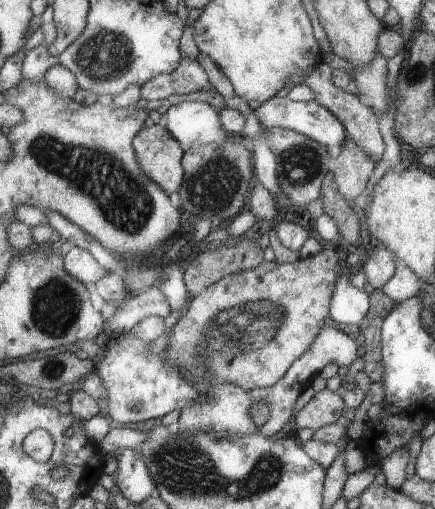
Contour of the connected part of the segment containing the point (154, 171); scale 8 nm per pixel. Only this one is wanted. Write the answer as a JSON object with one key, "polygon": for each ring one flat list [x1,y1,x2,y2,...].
{"polygon":[[152,123,145,130,140,130,132,142,135,156,142,171,155,183,161,187,167,196,171,196,173,192,178,192,184,175,182,167,182,156,184,151,180,142,170,135,170,132,159,124]]}

